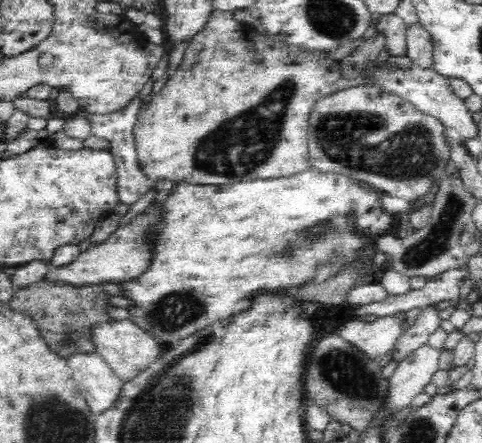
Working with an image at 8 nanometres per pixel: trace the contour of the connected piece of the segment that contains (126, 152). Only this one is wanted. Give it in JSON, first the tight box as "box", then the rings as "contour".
{"box":[88,97,152,206],"contour":[[[133,97],[127,106],[114,113],[101,114],[89,114],[88,117],[93,120],[92,135],[99,137],[99,139],[105,139],[109,143],[109,151],[112,153],[114,163],[117,170],[117,191],[119,194],[119,201],[122,204],[129,206],[134,205],[149,191],[152,186],[146,179],[143,172],[138,168],[136,162],[135,144],[133,144],[133,126],[139,111],[142,109],[144,103],[141,101],[141,97]]]}

